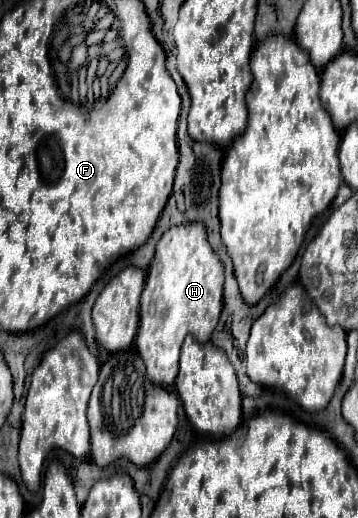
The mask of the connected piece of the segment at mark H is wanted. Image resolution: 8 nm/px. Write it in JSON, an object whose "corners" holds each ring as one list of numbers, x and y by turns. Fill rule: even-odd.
{"corners":[[203,223,177,225,163,233,157,243,155,257,147,269,145,289,141,295,137,351,147,365,151,381,171,387,177,379,177,353,187,335,201,343,211,339,223,307,225,267,213,253]]}

